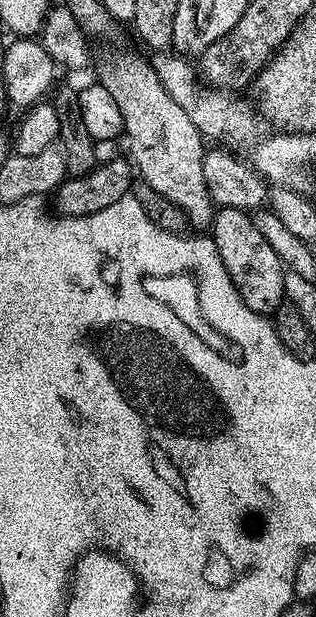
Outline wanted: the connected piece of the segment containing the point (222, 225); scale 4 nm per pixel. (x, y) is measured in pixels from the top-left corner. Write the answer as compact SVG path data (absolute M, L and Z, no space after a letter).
M221 207L214 216L212 237L220 252L220 260L224 260L231 287L238 293L238 298L244 300L244 304L248 304L254 314L273 316L286 297L286 270L280 256L272 250L268 241L264 240L255 219L247 211Z

